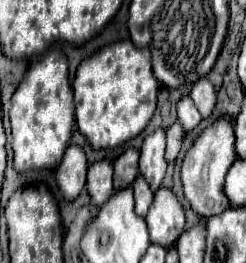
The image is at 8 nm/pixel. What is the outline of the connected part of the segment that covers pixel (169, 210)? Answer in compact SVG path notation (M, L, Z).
M160 188L154 194L154 202L148 210L146 224L150 230L150 242L160 246L172 246L184 232L184 210L170 188Z

